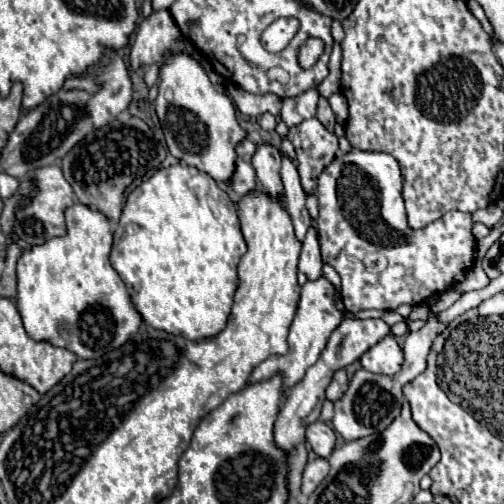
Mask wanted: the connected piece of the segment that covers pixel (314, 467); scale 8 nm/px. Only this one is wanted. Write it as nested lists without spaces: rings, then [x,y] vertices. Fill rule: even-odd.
[[[316,458],[316,460],[308,462],[306,468],[304,468],[304,474],[302,474],[302,486],[300,486],[302,494],[310,496],[316,490],[316,486],[328,476],[328,472],[330,472],[328,460]]]

